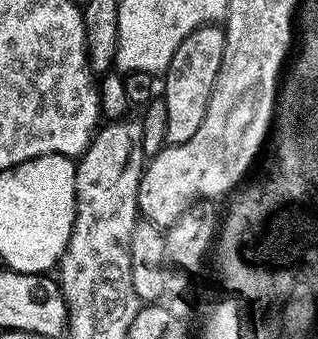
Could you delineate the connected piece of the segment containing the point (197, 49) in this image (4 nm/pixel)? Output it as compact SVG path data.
M208 24L191 31L178 46L170 65L164 71L165 102L167 103L166 142L171 145L187 143L203 115L207 111L207 99L211 99L211 87L215 87L215 75L219 75L219 63L223 63L225 31L220 24Z

